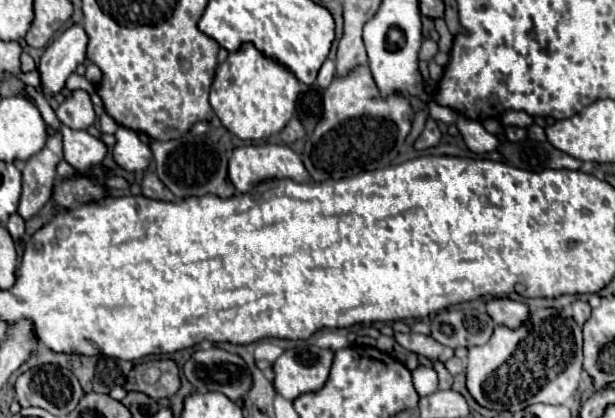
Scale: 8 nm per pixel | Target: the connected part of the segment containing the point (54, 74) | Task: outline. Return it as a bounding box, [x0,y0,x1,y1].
[40,23,88,95]

